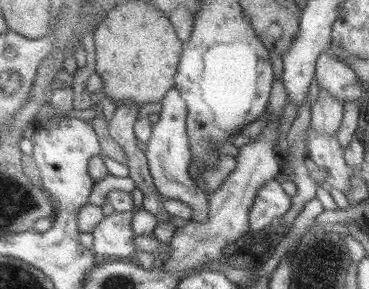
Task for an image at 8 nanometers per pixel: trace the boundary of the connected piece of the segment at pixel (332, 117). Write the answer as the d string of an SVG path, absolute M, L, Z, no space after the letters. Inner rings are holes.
M320 89L311 107L310 128L320 135L334 135L340 127L343 102L336 101L330 93Z

